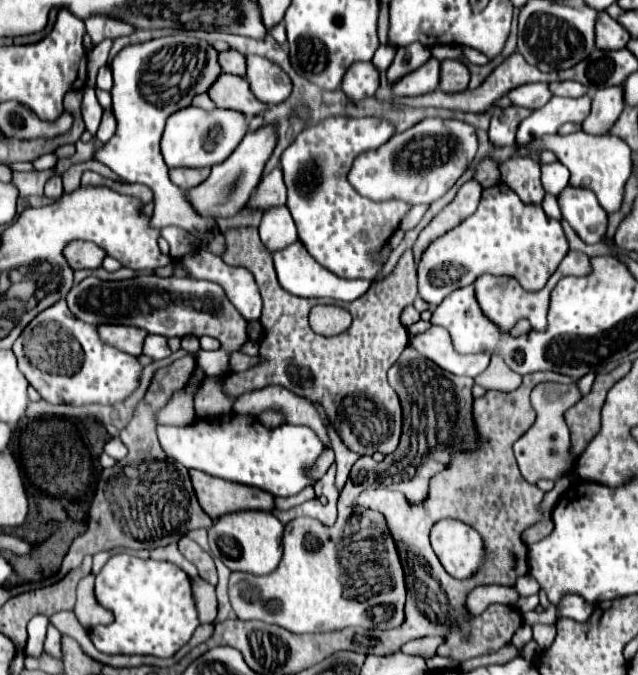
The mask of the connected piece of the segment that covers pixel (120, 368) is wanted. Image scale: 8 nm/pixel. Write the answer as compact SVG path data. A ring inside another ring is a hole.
M65 300L35 316L13 344L13 352L29 384L35 390L39 386L39 394L51 404L115 406L127 400L141 384L141 362L105 344L97 334L97 326L73 318Z

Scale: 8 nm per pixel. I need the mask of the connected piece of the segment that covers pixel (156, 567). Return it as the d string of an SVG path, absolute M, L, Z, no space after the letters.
M115 554L95 578L95 596L101 606L115 614L113 624L95 626L89 630L91 642L103 654L171 658L191 640L195 628L199 626L191 580L181 568L169 562Z

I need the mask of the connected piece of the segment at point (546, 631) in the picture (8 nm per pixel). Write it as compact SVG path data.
M533 624L533 640L545 650L555 640L555 624Z

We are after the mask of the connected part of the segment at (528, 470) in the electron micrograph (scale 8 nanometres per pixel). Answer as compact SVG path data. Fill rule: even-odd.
M539 384L539 406L535 424L513 444L513 452L521 474L529 482L539 478L557 478L569 470L569 428L565 424L565 412L581 398L577 384Z

